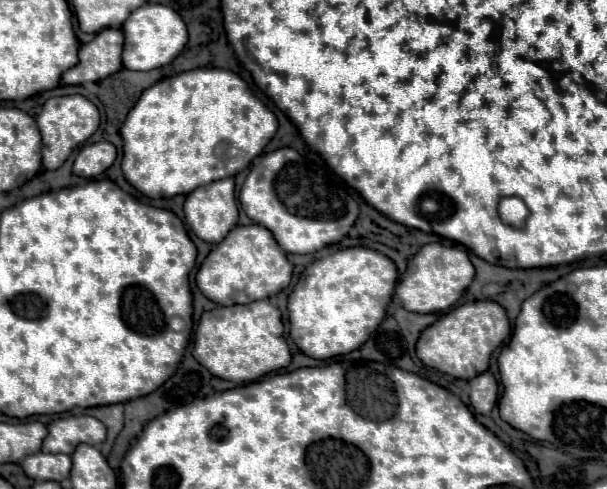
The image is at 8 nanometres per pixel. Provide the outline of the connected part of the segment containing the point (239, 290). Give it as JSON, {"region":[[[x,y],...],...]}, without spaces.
{"region":[[[252,224],[236,226],[234,230],[230,230],[230,234],[206,256],[196,274],[196,286],[212,302],[222,306],[234,306],[270,298],[286,288],[290,284],[290,278],[292,264],[274,242],[274,236],[264,226]]]}

